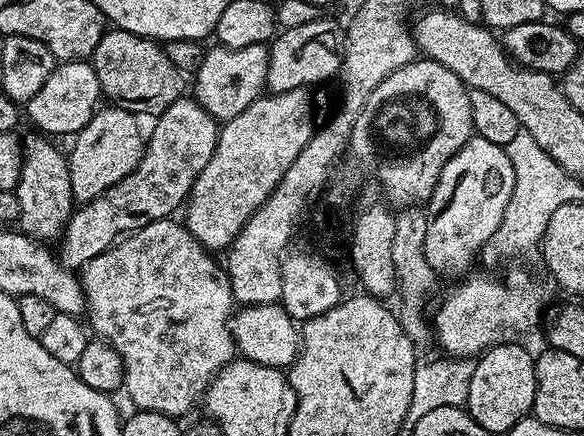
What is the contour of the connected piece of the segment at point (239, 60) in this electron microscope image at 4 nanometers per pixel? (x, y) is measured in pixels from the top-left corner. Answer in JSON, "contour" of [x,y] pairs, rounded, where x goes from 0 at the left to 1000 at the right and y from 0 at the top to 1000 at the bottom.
{"contour":[[[455,101],[416,110],[365,108],[353,110],[337,165],[330,167],[329,220],[342,243],[349,243],[349,252],[356,252],[356,261],[363,261],[366,275],[385,280],[404,271],[411,252],[425,252],[425,243],[432,243],[432,234],[450,218],[459,179],[462,115]]]}

